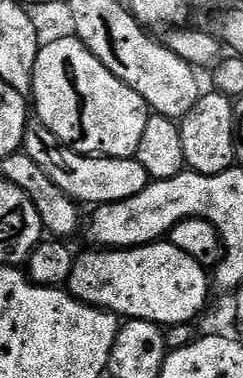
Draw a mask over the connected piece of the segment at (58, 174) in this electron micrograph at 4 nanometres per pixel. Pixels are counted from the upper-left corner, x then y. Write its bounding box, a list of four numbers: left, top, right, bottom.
[22,119,150,207]

